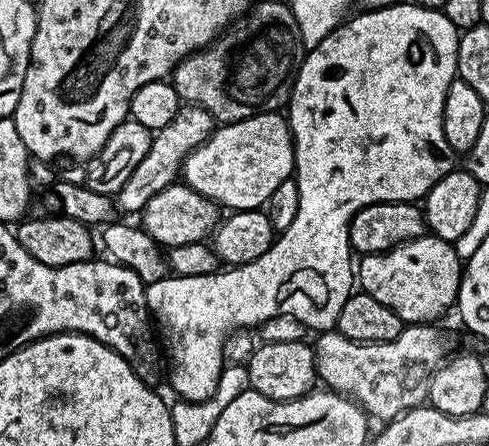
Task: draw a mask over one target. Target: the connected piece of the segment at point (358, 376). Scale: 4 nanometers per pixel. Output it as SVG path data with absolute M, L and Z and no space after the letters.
M406 325L403 326L400 337L392 341L380 341L379 343L357 343L348 337L344 337L336 329L321 332L318 340L313 340L314 370L317 378L322 379L327 388L337 391L338 394L354 400L363 408L367 416L374 415L381 421L389 421L397 415L403 415L411 411L413 407L421 407L427 402L430 394L430 379L435 371L442 366L447 358L446 339L437 331L434 325Z

